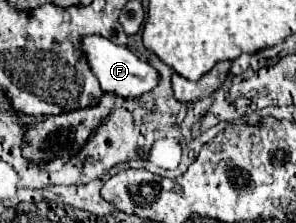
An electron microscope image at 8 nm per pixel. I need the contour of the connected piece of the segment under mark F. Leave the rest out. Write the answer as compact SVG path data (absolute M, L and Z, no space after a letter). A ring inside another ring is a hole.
M91 35L91 37L85 37L81 41L81 49L87 55L89 65L95 71L95 75L99 77L101 89L105 93L115 93L117 97L123 97L123 99L137 99L143 93L149 93L149 91L153 91L159 85L159 73L155 71L155 67L149 65L147 61L139 59L127 47L115 45L109 39L105 39L105 37Z

